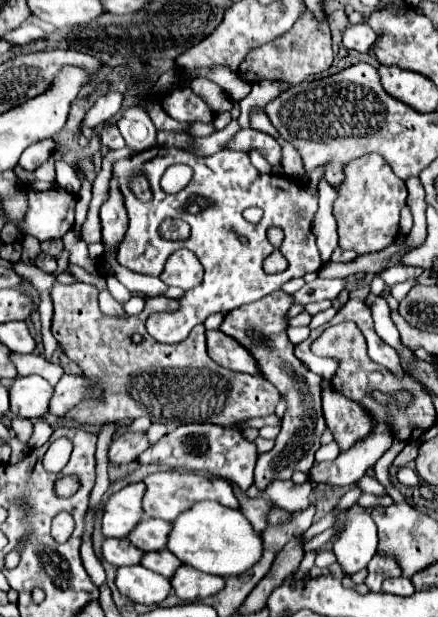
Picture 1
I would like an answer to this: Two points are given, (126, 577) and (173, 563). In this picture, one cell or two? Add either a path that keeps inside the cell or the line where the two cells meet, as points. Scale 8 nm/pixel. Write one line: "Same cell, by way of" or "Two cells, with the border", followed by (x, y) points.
Two cells, with the border (140, 565), (170, 579)

